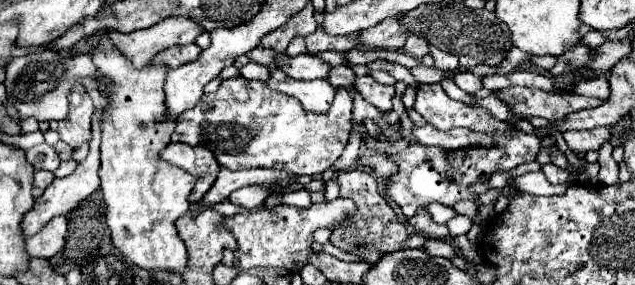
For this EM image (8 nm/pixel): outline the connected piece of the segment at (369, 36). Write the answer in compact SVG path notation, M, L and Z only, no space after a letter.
M386 18L374 28L360 32L358 48L382 48L382 50L400 50L406 42L406 30L400 26L398 18Z

